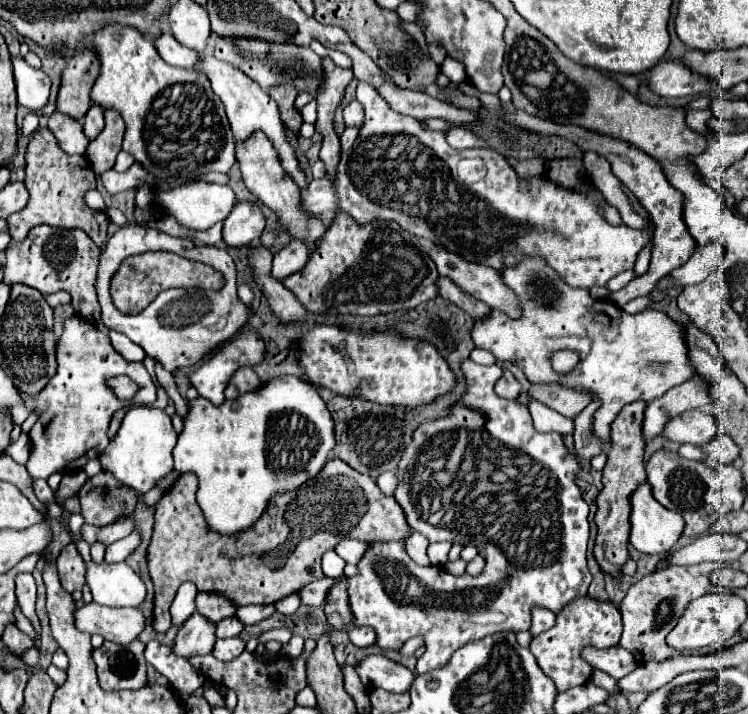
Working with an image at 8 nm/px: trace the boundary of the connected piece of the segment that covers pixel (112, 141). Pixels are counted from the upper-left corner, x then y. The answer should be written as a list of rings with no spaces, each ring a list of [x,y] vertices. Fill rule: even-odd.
[[[105,110],[105,128],[101,134],[87,146],[87,160],[93,166],[95,174],[103,174],[113,168],[115,156],[121,150],[121,140],[125,132],[125,122],[117,110]]]

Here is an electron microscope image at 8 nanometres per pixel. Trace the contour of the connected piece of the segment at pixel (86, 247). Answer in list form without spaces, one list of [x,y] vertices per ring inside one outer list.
[[[35,226],[23,242],[11,242],[7,248],[7,264],[3,266],[5,284],[27,284],[43,296],[67,290],[75,312],[91,322],[99,322],[101,310],[97,300],[97,268],[99,248],[83,230],[55,230],[51,226]]]

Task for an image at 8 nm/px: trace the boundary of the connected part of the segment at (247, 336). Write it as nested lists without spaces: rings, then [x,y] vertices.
[[[247,330],[227,342],[217,354],[209,356],[191,376],[191,384],[197,388],[199,396],[211,400],[213,404],[221,404],[225,400],[223,390],[231,374],[239,366],[253,366],[261,362],[263,350],[263,340],[253,330]]]

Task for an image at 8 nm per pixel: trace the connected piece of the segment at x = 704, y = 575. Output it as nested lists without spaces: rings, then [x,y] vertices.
[[[701,564],[695,566],[669,566],[665,570],[657,570],[645,578],[641,578],[637,584],[633,584],[623,598],[619,610],[623,616],[623,636],[621,646],[635,654],[637,662],[649,662],[649,660],[669,660],[673,656],[685,654],[667,644],[667,634],[675,628],[677,618],[681,618],[683,610],[689,602],[693,602],[699,596],[715,592],[715,584],[711,582],[713,570],[719,568],[719,564]]]

